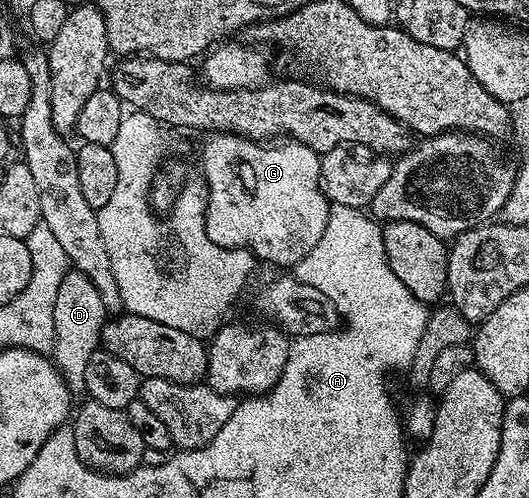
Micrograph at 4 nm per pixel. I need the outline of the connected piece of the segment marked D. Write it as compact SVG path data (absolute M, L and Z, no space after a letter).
M78 270L67 271L54 302L54 341L50 355L69 392L84 391L86 366L89 365L90 357L94 352L99 350L101 331L107 319L108 312L102 305L102 299L93 282Z

